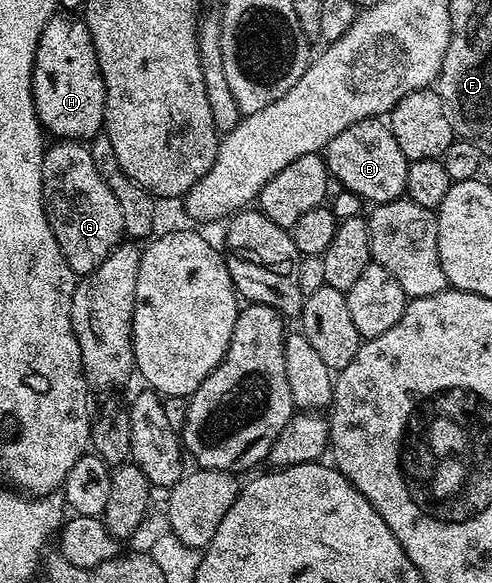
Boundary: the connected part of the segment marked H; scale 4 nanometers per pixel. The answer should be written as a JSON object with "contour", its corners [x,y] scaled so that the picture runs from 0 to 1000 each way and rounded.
{"contour":[[[100,31],[81,55],[73,74],[73,98],[65,105],[65,177],[73,184],[73,201],[91,220],[98,218],[130,242],[179,242],[207,225],[211,214],[211,136],[203,130],[203,113],[179,48],[161,31]]]}

